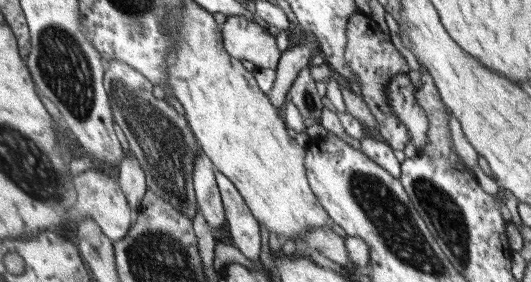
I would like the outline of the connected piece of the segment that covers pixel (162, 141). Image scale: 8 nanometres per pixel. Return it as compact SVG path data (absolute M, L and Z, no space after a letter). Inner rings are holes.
M116 59L109 62L109 69L105 71L105 89L109 95L109 105L113 109L113 117L115 117L117 125L121 127L127 142L129 142L130 151L137 156L144 169L148 183L147 188L167 201L167 205L173 205L177 213L183 213L193 219L197 211L193 183L194 161L200 152L200 147L190 131L185 116L180 116L165 100L156 99L153 95L153 87L153 83L135 71L134 67L127 65L127 62Z

